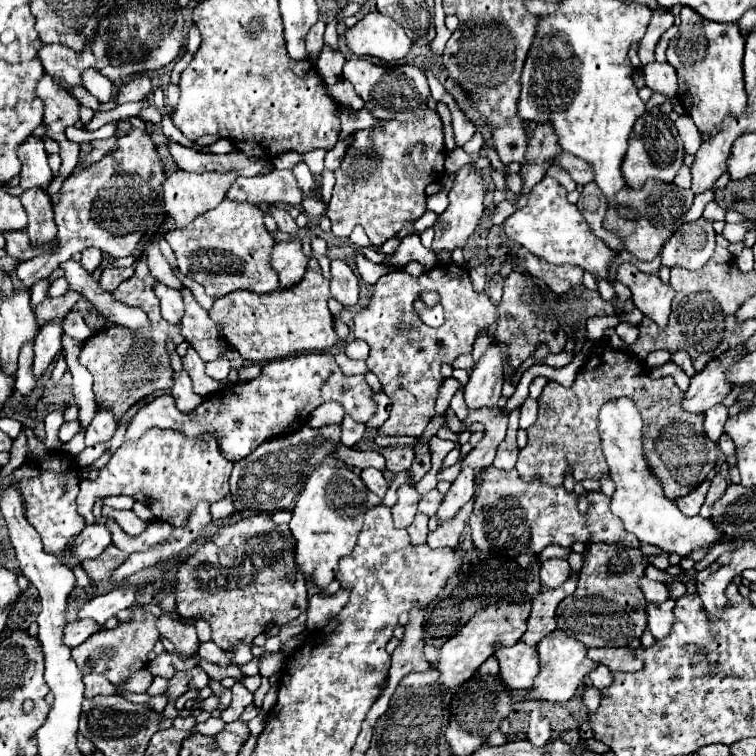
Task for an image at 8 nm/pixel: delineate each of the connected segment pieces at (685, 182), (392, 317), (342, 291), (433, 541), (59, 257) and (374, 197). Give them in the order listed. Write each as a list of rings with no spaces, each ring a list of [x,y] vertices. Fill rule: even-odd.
[[[683,165],[676,175],[673,183],[680,188],[689,189],[691,187],[691,182],[692,176],[690,168],[686,165]]]
[[[443,264],[435,266],[427,272],[423,272],[419,278],[407,274],[407,272],[391,272],[381,276],[381,280],[375,284],[375,294],[369,302],[369,306],[355,314],[355,338],[361,338],[369,344],[371,354],[367,358],[369,370],[379,378],[383,392],[391,398],[393,410],[387,422],[379,428],[379,434],[383,436],[421,436],[429,420],[435,416],[435,400],[437,390],[443,382],[443,376],[439,372],[441,364],[451,364],[459,354],[471,352],[473,342],[477,334],[497,322],[497,306],[487,298],[483,292],[475,292],[469,280],[469,274],[465,268],[455,264]],[[421,290],[435,290],[441,296],[441,304],[445,308],[445,324],[441,328],[429,328],[425,326],[419,316],[413,310],[413,302],[419,298]]]
[[[341,260],[331,262],[331,298],[343,306],[355,306],[359,302],[359,280]]]
[[[475,496],[456,514],[455,518],[446,520],[438,525],[434,532],[429,532],[427,544],[430,548],[436,549],[444,546],[454,548],[458,545],[459,539],[465,528],[466,520],[473,511]]]
[[[127,120],[117,122],[117,130],[127,132],[117,140],[117,152],[111,152],[105,160],[93,164],[89,172],[73,172],[69,180],[61,184],[61,190],[49,196],[55,224],[59,228],[57,240],[61,240],[61,248],[57,254],[37,256],[17,270],[17,278],[27,290],[35,282],[50,277],[53,270],[75,252],[83,252],[91,246],[111,254],[113,258],[131,256],[139,240],[163,222],[165,208],[161,204],[161,186],[165,182],[165,172],[157,148],[149,134],[141,132]]]
[[[427,110],[425,120],[415,122],[379,122],[373,128],[357,130],[355,142],[347,150],[347,156],[341,162],[341,168],[335,170],[335,188],[331,196],[331,206],[327,204],[327,216],[331,214],[333,234],[335,236],[349,236],[351,230],[359,224],[365,228],[371,244],[381,246],[389,238],[393,238],[407,220],[419,220],[427,210],[427,198],[425,188],[427,184],[443,178],[443,130],[441,130],[441,118],[437,112]]]

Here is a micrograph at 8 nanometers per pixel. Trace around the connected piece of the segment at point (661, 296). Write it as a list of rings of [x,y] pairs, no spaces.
[[[623,262],[617,268],[617,280],[633,294],[633,304],[649,316],[657,326],[667,326],[671,314],[671,300],[675,296],[669,284],[663,284],[657,274],[641,272],[633,262]]]

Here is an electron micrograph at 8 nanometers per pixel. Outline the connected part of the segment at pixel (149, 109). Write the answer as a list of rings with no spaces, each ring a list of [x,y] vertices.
[[[145,98],[145,106],[141,108],[141,112],[137,114],[137,118],[141,118],[143,122],[151,122],[151,124],[159,124],[161,122],[161,114],[159,110]]]

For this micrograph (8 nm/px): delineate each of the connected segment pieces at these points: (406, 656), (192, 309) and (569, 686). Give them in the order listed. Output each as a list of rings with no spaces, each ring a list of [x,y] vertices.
[[[413,606],[409,612],[409,622],[405,624],[405,634],[401,638],[401,644],[395,648],[391,656],[391,668],[387,674],[387,686],[373,704],[373,708],[367,712],[367,718],[363,722],[363,730],[367,730],[367,736],[373,734],[373,726],[381,714],[387,712],[389,708],[389,698],[393,696],[395,688],[399,686],[401,678],[407,676],[409,672],[423,672],[431,664],[427,662],[423,654],[423,620],[425,620],[425,610],[419,606]]]
[[[183,288],[181,294],[183,294],[183,302],[185,302],[185,314],[183,314],[181,322],[179,322],[181,336],[193,348],[197,348],[197,354],[205,362],[211,362],[211,360],[221,358],[225,354],[225,348],[217,346],[219,340],[221,340],[217,326],[209,318],[207,310],[203,310],[199,306],[199,302],[195,300],[195,296],[191,294],[189,288]]]
[[[561,630],[551,632],[549,636],[545,636],[537,646],[535,646],[537,654],[539,654],[539,674],[533,680],[533,686],[529,690],[529,694],[525,696],[527,700],[549,700],[549,702],[567,702],[569,698],[573,698],[577,686],[585,680],[585,676],[597,666],[595,662],[591,662],[585,656],[585,646],[581,642],[577,642],[575,638],[567,636]]]

